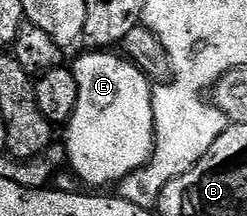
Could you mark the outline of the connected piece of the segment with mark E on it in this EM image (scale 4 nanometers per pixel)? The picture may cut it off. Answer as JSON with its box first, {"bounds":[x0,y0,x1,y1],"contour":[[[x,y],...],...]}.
{"bounds":[64,50,154,190],"contour":[[[86,50],[83,51],[83,56],[78,61],[72,64],[74,69],[74,77],[78,83],[78,101],[76,102],[76,110],[72,114],[72,118],[65,125],[66,139],[64,145],[67,148],[67,161],[69,171],[74,171],[84,183],[87,184],[87,189],[90,190],[106,190],[111,186],[117,186],[122,183],[124,178],[128,178],[128,174],[139,172],[142,167],[150,160],[150,155],[154,152],[154,120],[153,120],[153,87],[152,81],[146,73],[141,72],[137,64],[129,59],[123,58],[121,55],[113,56],[115,53],[110,50]]]}

